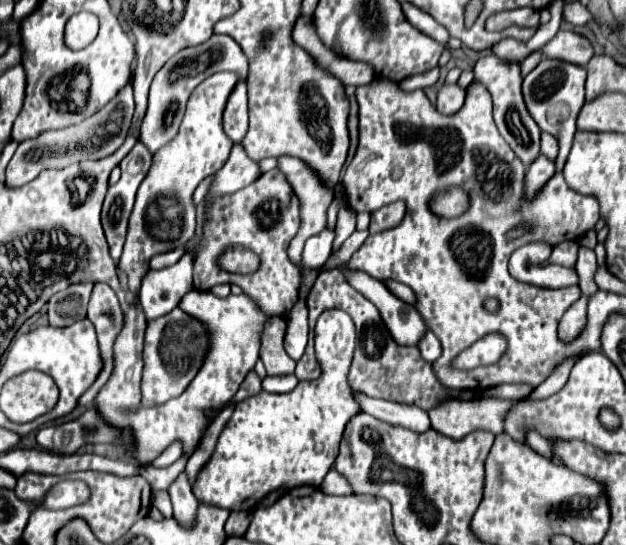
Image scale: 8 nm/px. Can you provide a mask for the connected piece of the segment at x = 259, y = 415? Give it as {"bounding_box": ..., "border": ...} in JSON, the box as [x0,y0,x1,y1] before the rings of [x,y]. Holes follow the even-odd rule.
{"bounding_box":[192,310,360,512],"border":[[[324,310],[316,322],[314,332],[315,354],[322,366],[320,378],[298,382],[298,386],[288,394],[270,394],[262,390],[260,394],[250,396],[234,406],[233,414],[218,438],[214,454],[202,466],[194,482],[192,492],[200,504],[226,508],[230,512],[253,512],[261,499],[268,496],[268,492],[274,492],[282,484],[290,488],[322,484],[324,476],[338,458],[338,446],[346,424],[360,412],[360,404],[348,384],[348,370],[357,345],[357,333],[352,319],[342,310]],[[253,491],[258,491],[257,501],[252,500],[250,506],[250,494]]]}

